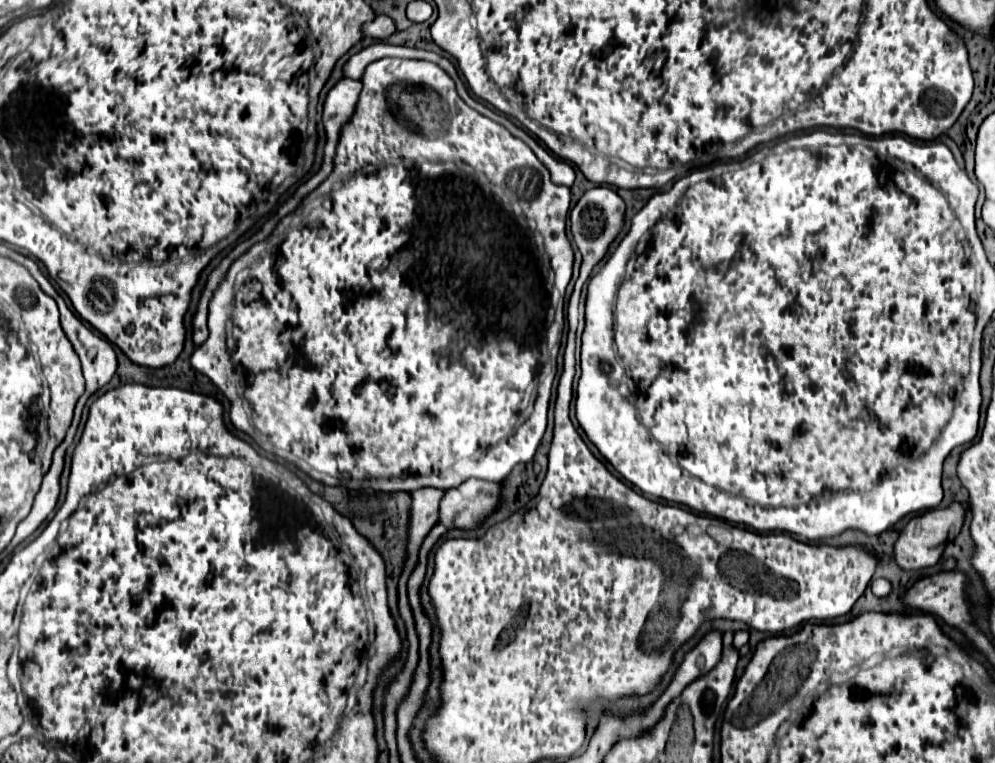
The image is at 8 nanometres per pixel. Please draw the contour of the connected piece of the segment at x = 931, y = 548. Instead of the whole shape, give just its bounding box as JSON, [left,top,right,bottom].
[895,502,967,570]

